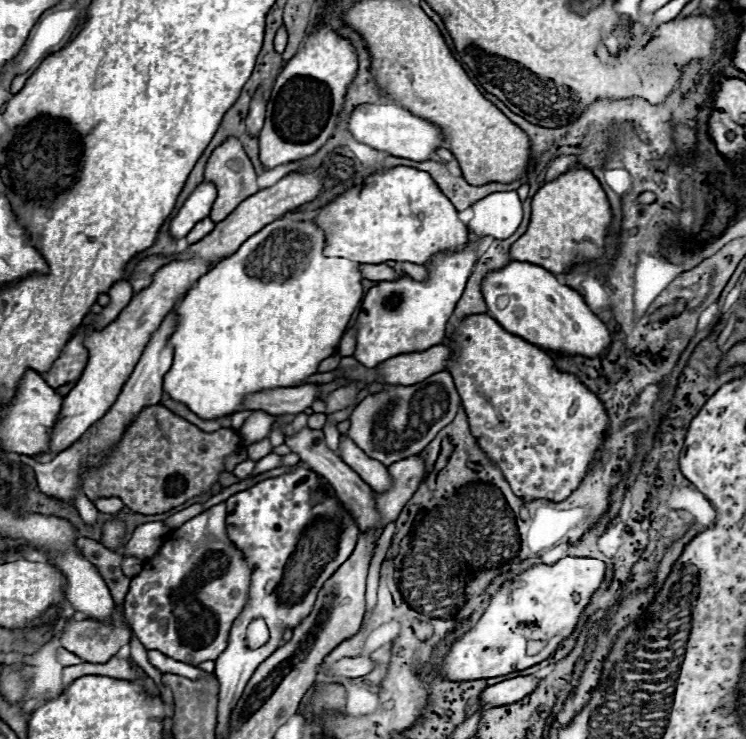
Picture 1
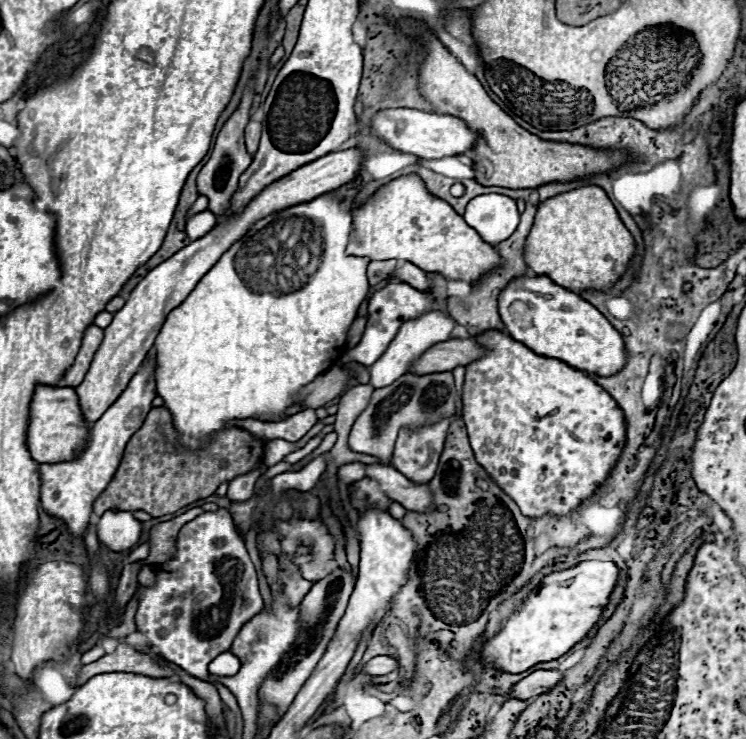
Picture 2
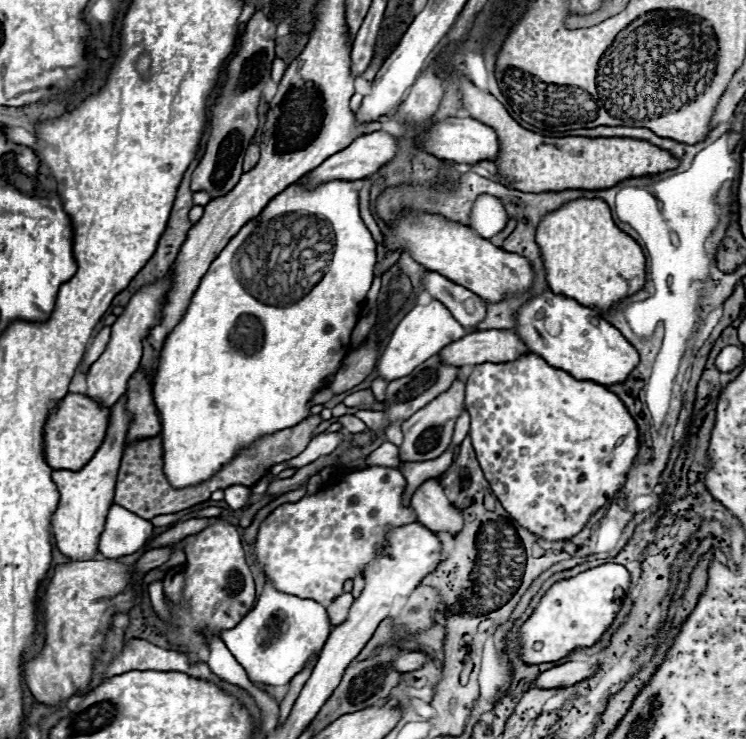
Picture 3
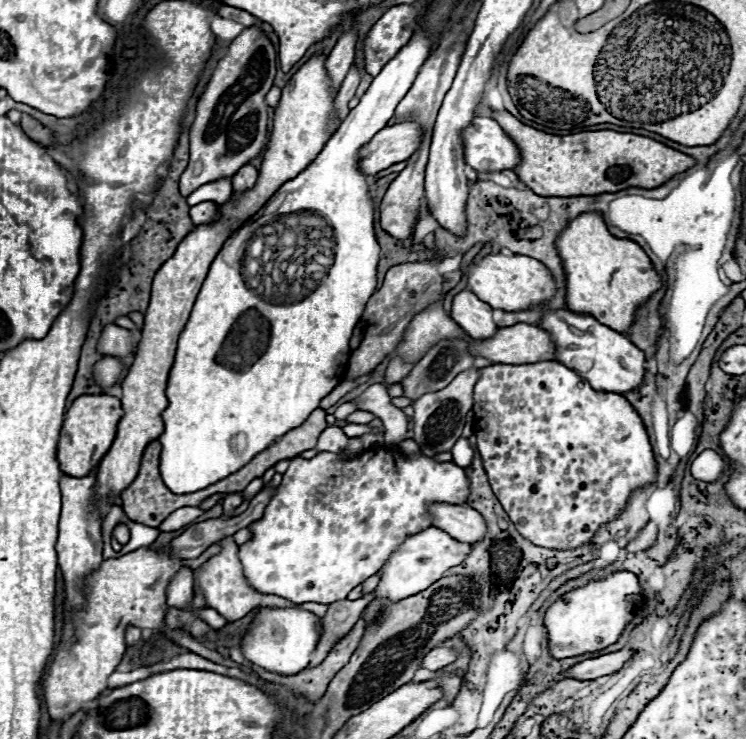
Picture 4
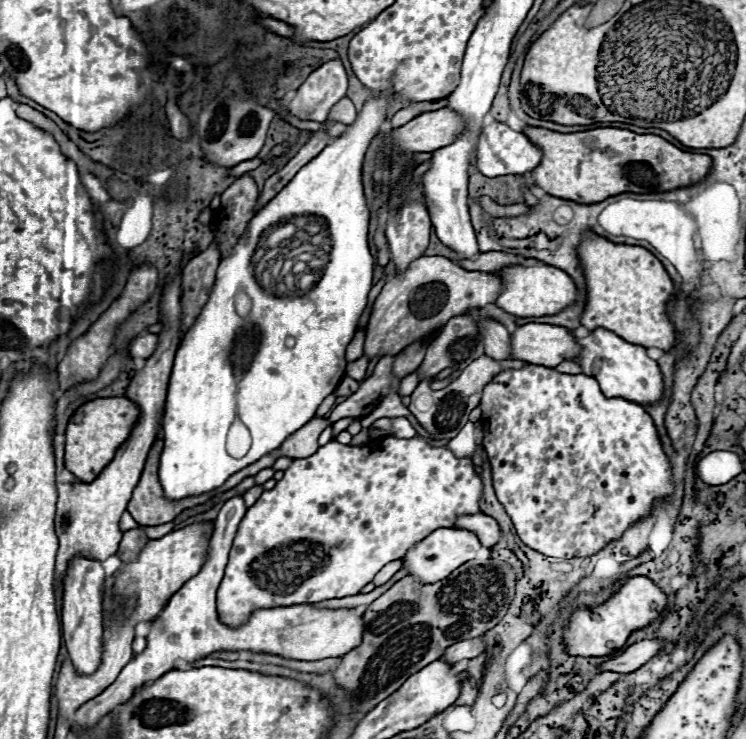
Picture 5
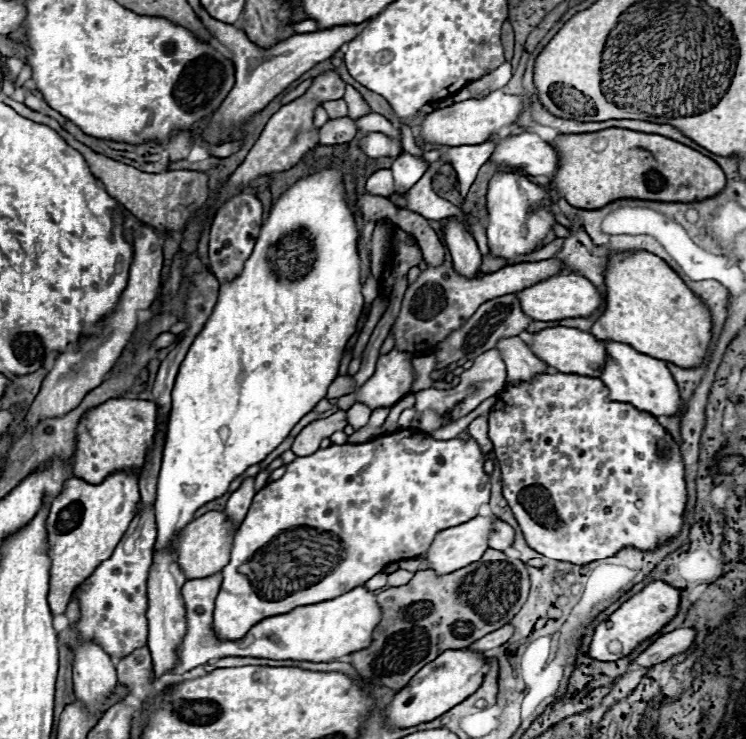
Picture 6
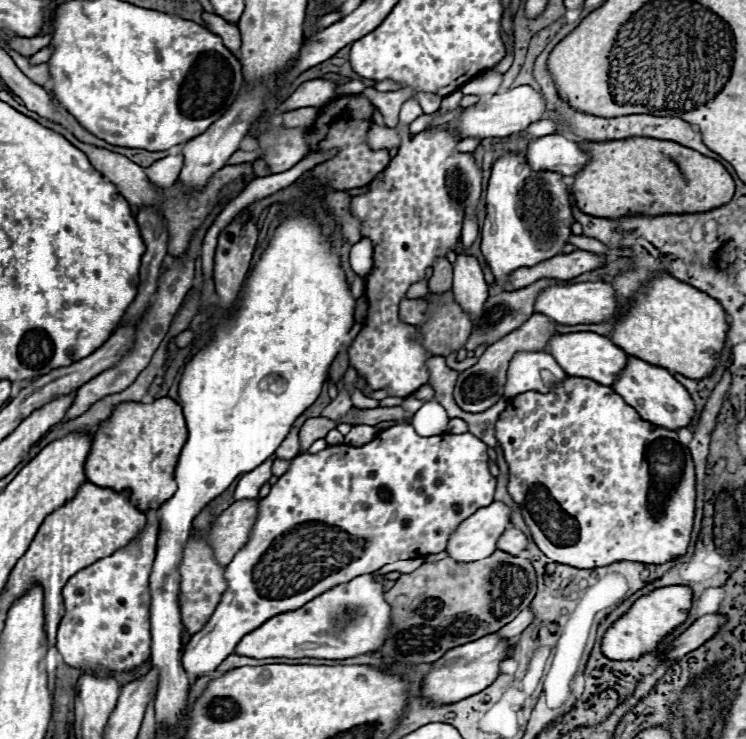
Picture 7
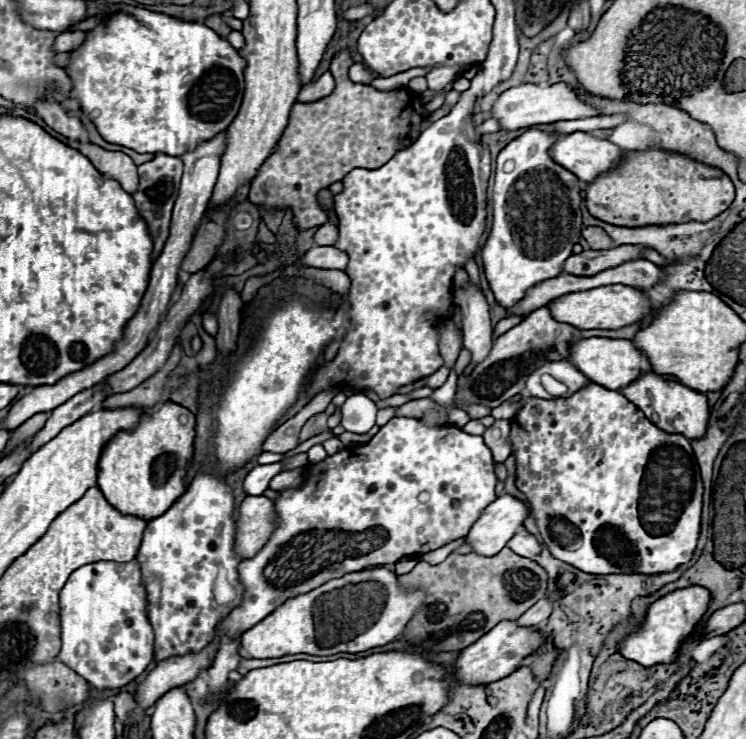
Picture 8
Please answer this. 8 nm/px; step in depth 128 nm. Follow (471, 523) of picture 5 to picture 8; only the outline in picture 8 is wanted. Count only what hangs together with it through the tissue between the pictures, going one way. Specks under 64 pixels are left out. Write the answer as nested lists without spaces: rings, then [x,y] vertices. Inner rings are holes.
[[[520,528],[512,540],[508,542],[508,546],[518,554],[518,556],[524,556],[524,558],[534,558],[542,552],[542,544],[536,540],[534,534],[530,534],[526,528]]]

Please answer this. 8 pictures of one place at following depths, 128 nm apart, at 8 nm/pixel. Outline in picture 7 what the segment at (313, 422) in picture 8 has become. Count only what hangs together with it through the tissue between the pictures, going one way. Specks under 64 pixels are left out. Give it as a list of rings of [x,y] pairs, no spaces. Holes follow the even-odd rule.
[[[340,390],[340,394],[322,410],[320,416],[330,418],[330,420],[340,420],[350,410],[350,406],[352,406],[352,402],[348,398],[348,392],[346,390]]]

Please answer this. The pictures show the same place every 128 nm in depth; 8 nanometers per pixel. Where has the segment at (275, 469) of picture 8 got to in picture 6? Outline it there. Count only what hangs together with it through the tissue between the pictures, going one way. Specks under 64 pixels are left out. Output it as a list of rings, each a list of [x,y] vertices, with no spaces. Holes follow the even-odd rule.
[[[244,478],[242,484],[240,484],[240,488],[230,494],[230,500],[228,500],[224,512],[228,514],[228,518],[234,524],[242,522],[242,518],[246,516],[250,504],[252,504],[254,494],[256,494],[256,490],[254,490],[254,478]]]

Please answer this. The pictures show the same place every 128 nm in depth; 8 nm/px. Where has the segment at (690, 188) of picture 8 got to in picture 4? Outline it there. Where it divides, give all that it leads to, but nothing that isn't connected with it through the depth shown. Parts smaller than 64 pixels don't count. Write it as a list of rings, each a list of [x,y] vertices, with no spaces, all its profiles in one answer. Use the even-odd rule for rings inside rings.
[[[494,112],[492,118],[512,136],[520,148],[522,162],[514,168],[520,182],[538,196],[596,196],[600,192],[620,192],[630,186],[658,188],[672,176],[696,166],[696,160],[648,136],[622,134],[614,130],[580,132],[556,136],[522,124],[510,112]]]

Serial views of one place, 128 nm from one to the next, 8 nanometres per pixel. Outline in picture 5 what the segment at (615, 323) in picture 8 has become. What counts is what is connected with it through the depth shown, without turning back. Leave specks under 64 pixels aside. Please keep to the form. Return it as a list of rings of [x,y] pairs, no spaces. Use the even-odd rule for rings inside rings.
[[[542,264],[542,266],[504,266],[502,270],[494,272],[504,280],[504,292],[498,296],[496,304],[510,314],[520,318],[540,318],[540,316],[554,316],[564,308],[576,304],[580,300],[580,290],[574,280],[560,268]]]

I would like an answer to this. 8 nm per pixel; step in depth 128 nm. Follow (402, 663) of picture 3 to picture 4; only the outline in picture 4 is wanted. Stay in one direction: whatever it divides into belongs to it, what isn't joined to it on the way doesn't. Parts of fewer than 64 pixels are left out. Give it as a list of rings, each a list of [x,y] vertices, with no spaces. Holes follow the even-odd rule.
[[[434,648],[432,652],[428,652],[428,656],[424,656],[422,660],[422,666],[428,668],[428,670],[440,670],[444,668],[446,664],[454,662],[458,658],[458,652],[454,648]]]

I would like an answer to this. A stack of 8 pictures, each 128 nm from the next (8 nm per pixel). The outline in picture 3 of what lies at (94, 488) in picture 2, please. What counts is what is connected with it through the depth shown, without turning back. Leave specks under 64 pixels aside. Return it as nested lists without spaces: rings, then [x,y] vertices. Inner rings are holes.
[[[122,396],[110,414],[110,426],[108,434],[104,438],[104,444],[94,454],[94,458],[78,472],[72,470],[54,470],[52,480],[58,486],[60,492],[60,504],[56,512],[52,514],[52,530],[56,538],[58,550],[68,560],[94,560],[98,554],[98,540],[100,532],[104,530],[104,516],[108,514],[108,508],[114,500],[114,486],[116,486],[116,474],[122,458],[122,446],[128,432],[130,416],[124,410],[126,396]]]

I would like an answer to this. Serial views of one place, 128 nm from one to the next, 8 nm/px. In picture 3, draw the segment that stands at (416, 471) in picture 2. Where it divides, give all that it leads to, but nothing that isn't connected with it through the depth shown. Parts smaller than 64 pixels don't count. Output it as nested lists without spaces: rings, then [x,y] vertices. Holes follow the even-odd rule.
[[[454,380],[454,384],[446,392],[436,396],[436,400],[428,402],[424,408],[420,408],[416,414],[412,414],[402,424],[402,432],[404,432],[404,442],[400,446],[402,448],[400,450],[400,460],[402,462],[434,460],[434,458],[438,458],[440,454],[444,454],[448,450],[448,446],[452,442],[456,418],[464,410],[464,388],[466,388],[466,382]]]

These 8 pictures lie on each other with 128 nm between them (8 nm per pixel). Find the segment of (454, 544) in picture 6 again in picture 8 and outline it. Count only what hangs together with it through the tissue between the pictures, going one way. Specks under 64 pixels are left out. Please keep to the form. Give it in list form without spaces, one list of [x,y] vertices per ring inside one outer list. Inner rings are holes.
[[[504,494],[496,498],[474,522],[466,542],[472,544],[476,554],[494,556],[508,544],[508,540],[518,532],[526,518],[528,506],[522,500]]]

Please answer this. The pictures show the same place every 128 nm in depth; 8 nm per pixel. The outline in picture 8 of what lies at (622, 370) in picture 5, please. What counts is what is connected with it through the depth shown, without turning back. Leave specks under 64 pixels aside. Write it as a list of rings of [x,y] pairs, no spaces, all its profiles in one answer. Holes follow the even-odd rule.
[[[644,374],[640,376],[636,382],[628,384],[626,388],[620,390],[632,404],[636,404],[650,422],[654,422],[658,428],[670,432],[670,434],[682,434],[688,440],[700,440],[706,436],[708,430],[708,418],[710,418],[710,410],[708,410],[708,400],[706,394],[700,394],[692,388],[686,388],[682,384],[676,386],[668,386],[666,380],[662,380],[662,376],[658,374]]]

